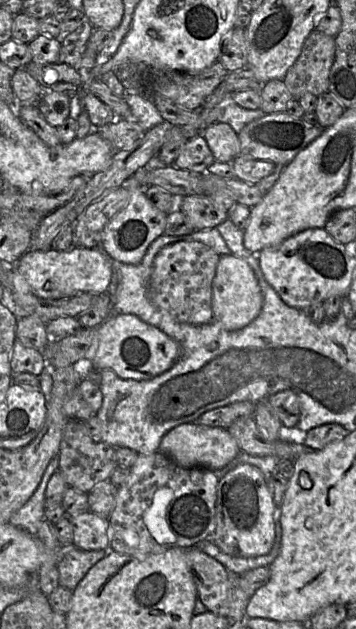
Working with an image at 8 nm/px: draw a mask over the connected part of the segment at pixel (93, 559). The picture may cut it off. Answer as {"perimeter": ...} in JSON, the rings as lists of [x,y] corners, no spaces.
{"perimeter":[[[62,546],[58,563],[59,585],[74,591],[90,568],[104,558],[108,551],[110,547],[107,550],[84,551],[76,546]]]}

